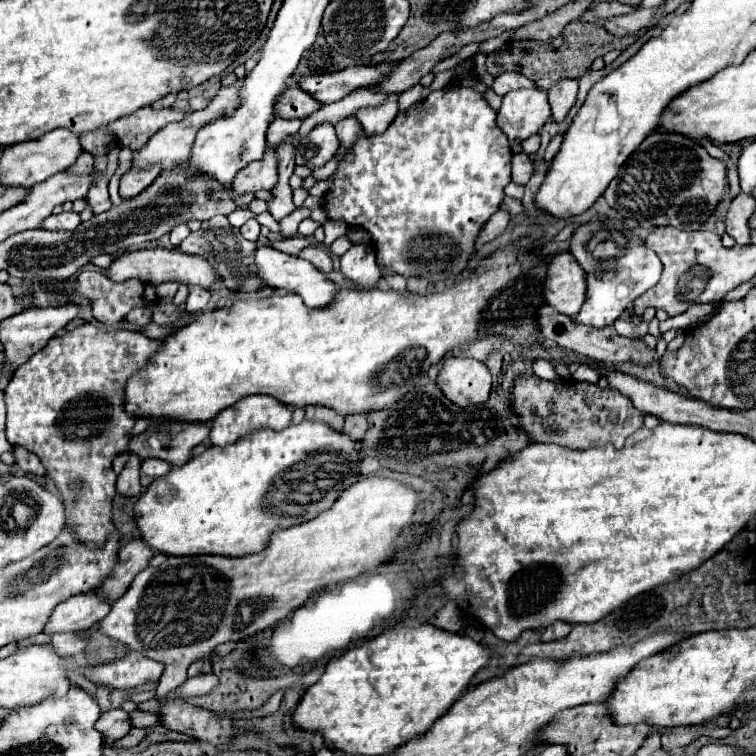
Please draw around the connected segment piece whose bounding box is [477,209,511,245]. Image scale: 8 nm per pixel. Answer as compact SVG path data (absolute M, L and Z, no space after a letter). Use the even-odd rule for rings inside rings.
M499 209L499 211L489 219L489 223L483 227L483 231L479 233L477 243L479 243L479 245L483 245L483 243L489 243L489 241L493 241L495 237L499 237L499 235L505 231L505 227L507 227L509 217L511 217L511 215L509 215L507 211Z

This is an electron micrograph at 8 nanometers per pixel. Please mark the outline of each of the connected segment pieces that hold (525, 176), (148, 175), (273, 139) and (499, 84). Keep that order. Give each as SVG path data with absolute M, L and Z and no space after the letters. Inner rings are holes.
M525 153L513 157L513 183L525 185L533 173L535 173L535 159L531 159Z
M159 163L149 167L149 169L141 169L141 167L135 167L133 171L127 171L121 181L119 181L119 195L123 199L131 199L135 195L139 195L145 187L149 187L149 183L153 183L153 179L161 173L159 171Z
M275 117L267 129L267 145L269 147L279 147L281 139L285 139L287 135L293 135L297 133L301 127L301 121L299 119L279 119Z
M501 73L501 75L495 77L495 81L493 81L493 91L503 97L505 93L509 93L509 91L513 91L513 89L533 87L533 85L535 85L535 83L531 83L531 79L527 79L527 77L521 75L521 73Z

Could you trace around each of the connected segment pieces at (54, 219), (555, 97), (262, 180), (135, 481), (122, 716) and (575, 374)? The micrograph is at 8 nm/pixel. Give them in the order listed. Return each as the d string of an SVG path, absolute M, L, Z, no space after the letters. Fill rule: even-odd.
M61 211L61 213L53 213L47 219L41 221L41 229L47 231L73 231L75 227L79 227L81 219L77 213L73 211Z
M575 79L559 81L549 89L549 103L551 103L555 121L565 119L569 109L575 105L575 97L577 97L577 81Z
M267 151L263 161L255 161L249 163L247 167L243 167L233 183L231 189L237 195L245 195L245 193L255 193L255 191L271 191L271 187L275 187L275 179L277 179L277 159L273 151Z
M131 455L127 465L117 477L117 493L123 497L139 497L141 495L141 483L139 483L139 467L141 459Z
M111 709L101 713L101 717L95 723L95 729L103 735L105 741L117 741L129 733L131 721L123 709Z
M571 363L571 377L575 381L587 381L587 383L597 383L599 381L599 371L595 367L589 367L587 363Z

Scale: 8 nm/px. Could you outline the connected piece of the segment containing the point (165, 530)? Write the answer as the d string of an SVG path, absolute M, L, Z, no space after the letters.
M303 421L283 431L261 429L233 445L209 447L181 467L171 467L171 471L155 479L133 505L135 523L147 545L163 555L253 555L267 547L275 529L301 525L317 517L325 507L331 507L339 493L359 479L355 467L359 461L359 445L325 423Z

